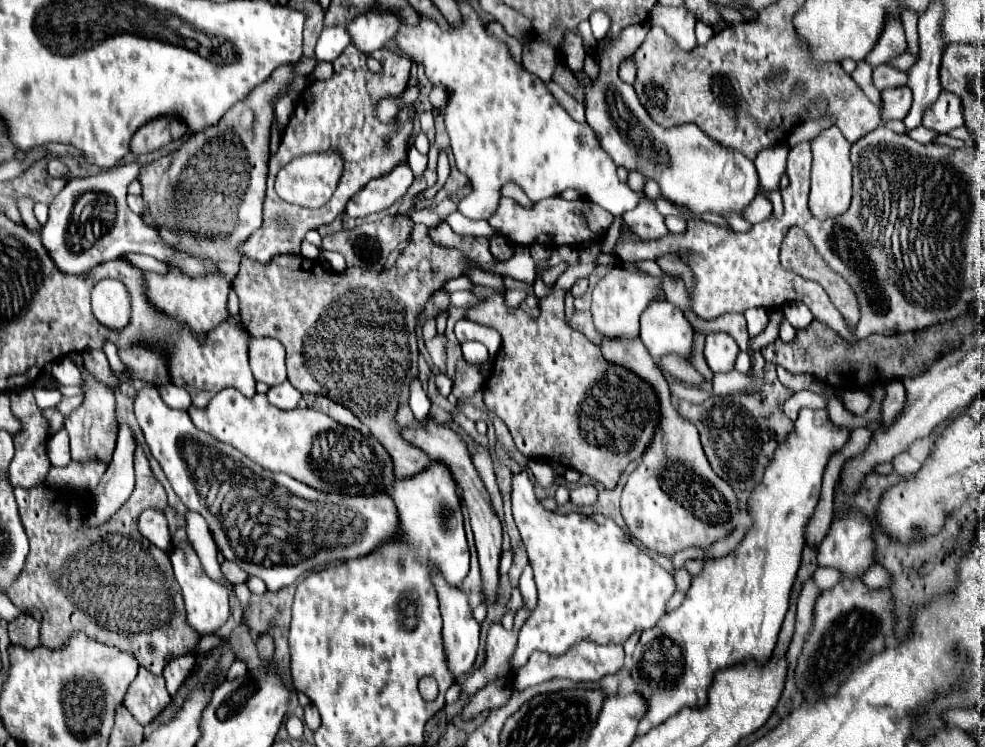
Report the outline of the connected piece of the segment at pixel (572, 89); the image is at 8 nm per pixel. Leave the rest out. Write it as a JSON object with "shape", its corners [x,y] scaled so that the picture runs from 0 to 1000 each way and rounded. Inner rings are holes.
{"shape":[[[569,83],[561,98],[561,108],[566,111],[576,124],[581,127],[586,135],[593,135],[593,118],[585,111],[578,90]]]}

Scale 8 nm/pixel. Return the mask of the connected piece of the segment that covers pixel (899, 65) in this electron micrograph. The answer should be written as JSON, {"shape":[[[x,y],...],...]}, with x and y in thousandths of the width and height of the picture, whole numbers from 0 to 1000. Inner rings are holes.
{"shape":[[[918,71],[918,74],[914,74],[914,79],[910,76],[904,87],[910,90],[910,92],[914,92],[914,95],[922,95],[924,87],[928,87],[928,82],[930,82],[930,74],[926,74],[926,71]]]}

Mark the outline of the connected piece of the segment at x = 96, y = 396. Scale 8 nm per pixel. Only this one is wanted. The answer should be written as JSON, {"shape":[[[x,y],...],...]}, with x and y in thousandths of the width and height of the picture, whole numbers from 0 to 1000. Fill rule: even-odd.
{"shape":[[[77,486],[77,491],[83,499],[83,513],[81,521],[85,526],[85,537],[79,548],[75,548],[73,553],[69,553],[65,558],[65,572],[71,582],[71,598],[73,598],[73,614],[75,617],[87,617],[93,612],[106,612],[112,614],[116,596],[118,596],[118,577],[120,569],[118,556],[116,556],[116,518],[99,510],[83,486]]]}

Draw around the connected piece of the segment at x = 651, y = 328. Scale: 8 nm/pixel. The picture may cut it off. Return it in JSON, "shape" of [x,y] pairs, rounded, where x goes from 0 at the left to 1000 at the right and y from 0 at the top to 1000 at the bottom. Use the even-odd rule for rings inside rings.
{"shape":[[[664,400],[650,424],[650,454],[666,486],[678,473],[701,481],[703,451],[703,435],[692,416],[676,400]]]}

